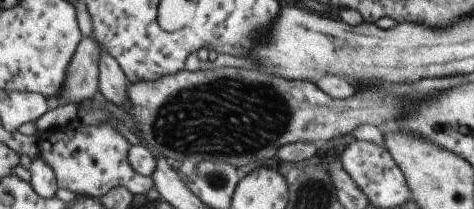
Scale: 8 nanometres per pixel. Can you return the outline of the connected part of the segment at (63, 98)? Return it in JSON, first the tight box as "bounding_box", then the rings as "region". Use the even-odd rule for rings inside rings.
{"bounding_box":[50,36,100,107],"region":[[[94,36],[82,38],[78,44],[68,69],[64,87],[50,100],[50,107],[68,104],[80,104],[97,97],[99,91],[98,59],[100,59],[100,45]]]}

